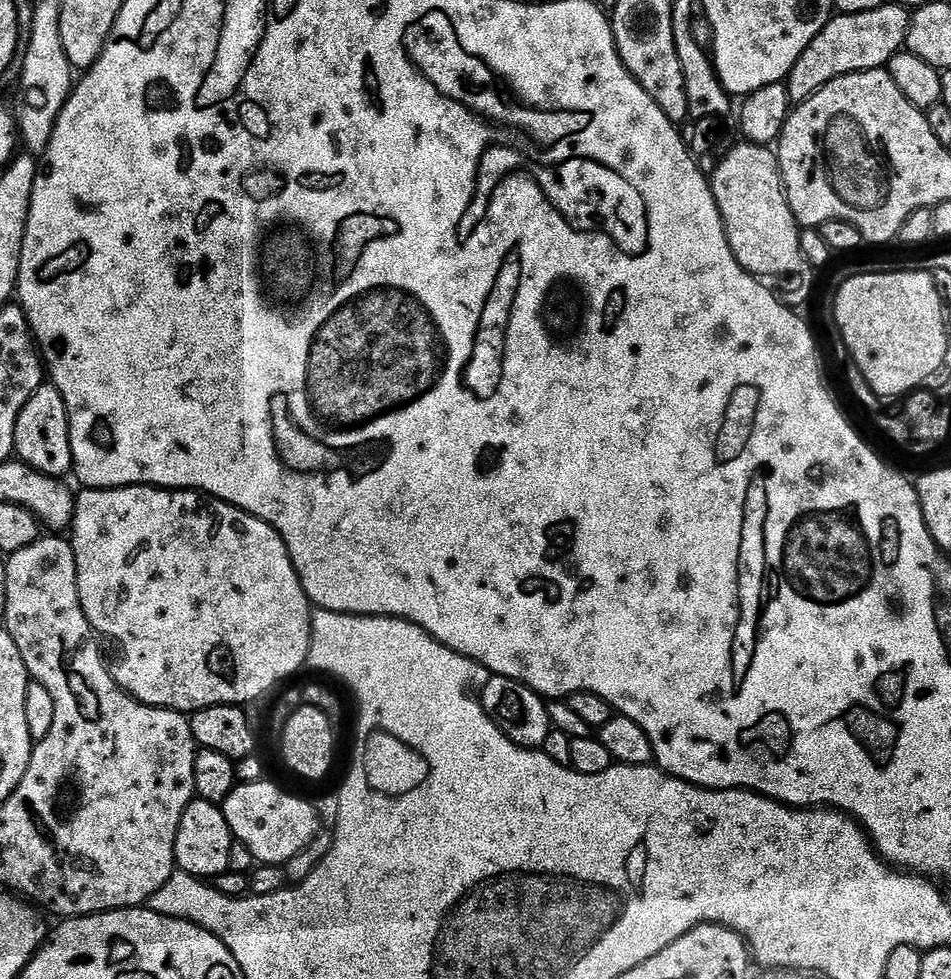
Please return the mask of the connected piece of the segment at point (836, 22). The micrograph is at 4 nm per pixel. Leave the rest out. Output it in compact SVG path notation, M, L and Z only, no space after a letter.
M885 2L878 10L857 16L833 15L818 38L806 46L802 58L798 58L794 70L788 75L786 87L789 97L796 102L808 100L834 78L884 68L890 58L907 45L909 25L909 9L903 8L899 2Z

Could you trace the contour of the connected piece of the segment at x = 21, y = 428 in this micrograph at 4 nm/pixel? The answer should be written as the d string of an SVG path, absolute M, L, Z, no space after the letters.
M45 382L22 410L16 427L15 455L46 476L64 478L73 471L73 437L67 402L55 384Z

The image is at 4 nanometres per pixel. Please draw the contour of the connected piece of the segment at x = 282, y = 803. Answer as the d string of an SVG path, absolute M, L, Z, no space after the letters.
M267 778L237 783L223 797L222 807L233 837L245 844L253 861L259 863L284 864L294 859L320 828L320 816L310 801L271 784Z

